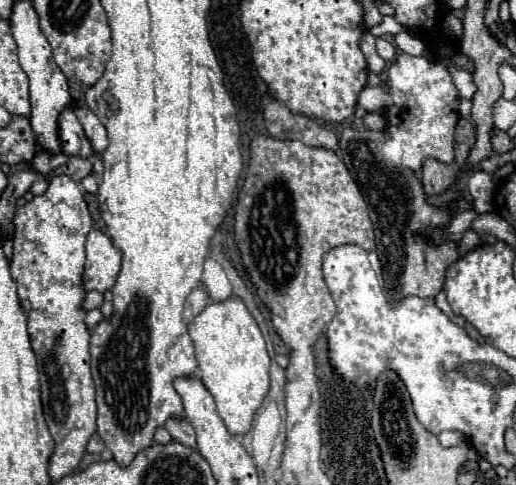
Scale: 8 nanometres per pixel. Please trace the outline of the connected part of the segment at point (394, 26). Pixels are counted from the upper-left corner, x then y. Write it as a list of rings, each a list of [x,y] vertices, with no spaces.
[[[385,16],[379,26],[381,26],[381,30],[369,30],[369,32],[373,36],[391,36],[391,34],[397,34],[403,30],[403,26],[393,16]]]

